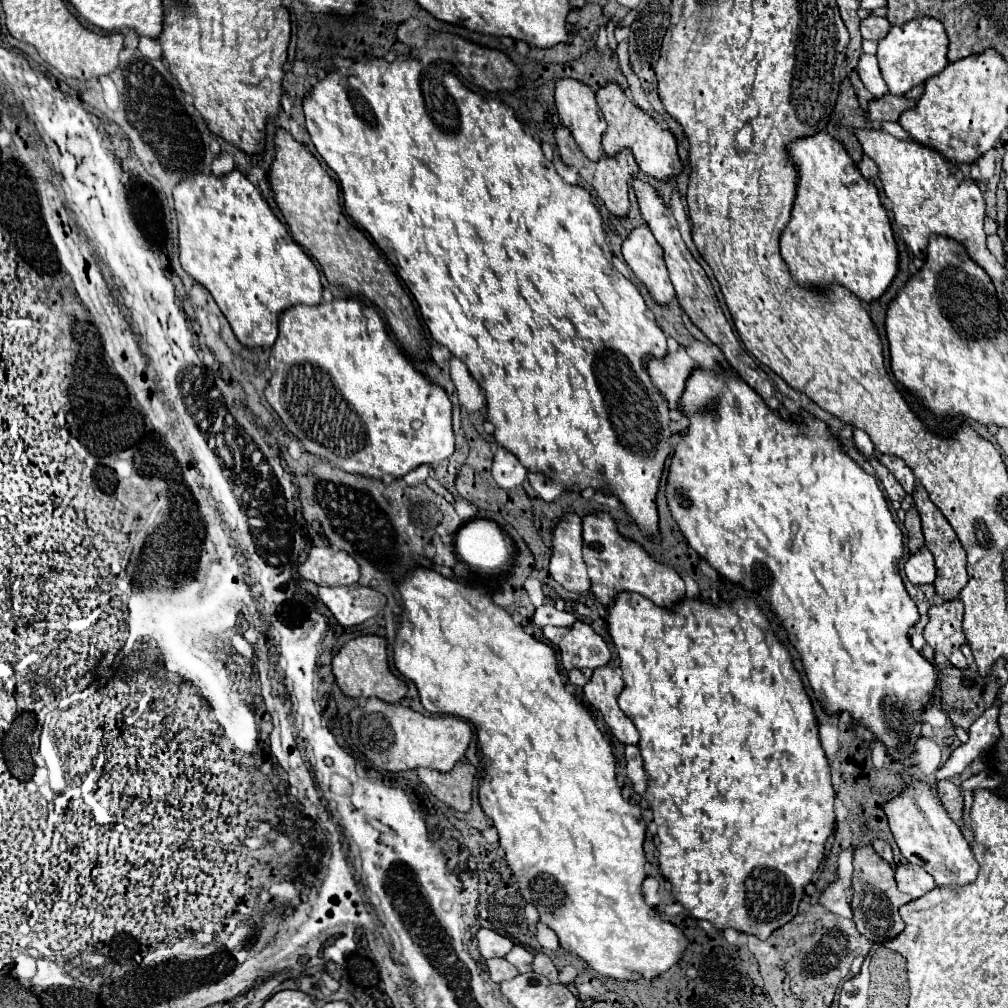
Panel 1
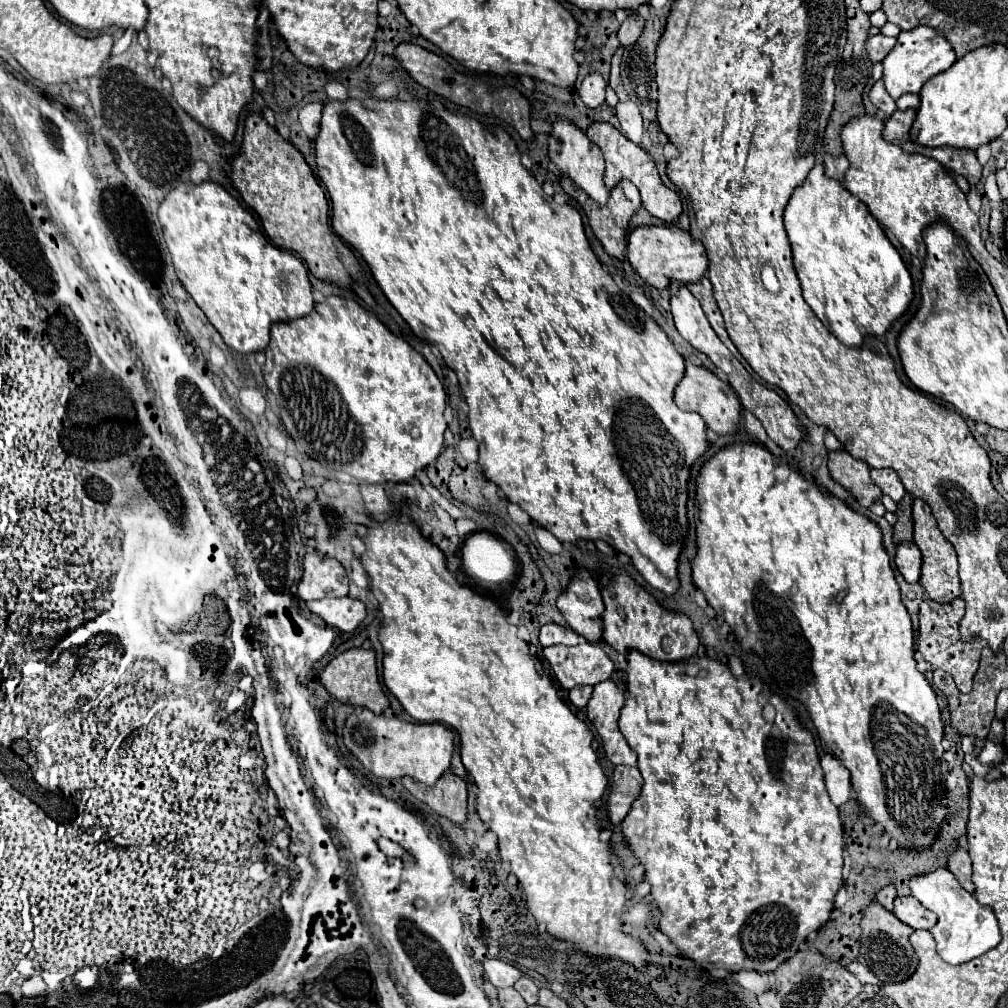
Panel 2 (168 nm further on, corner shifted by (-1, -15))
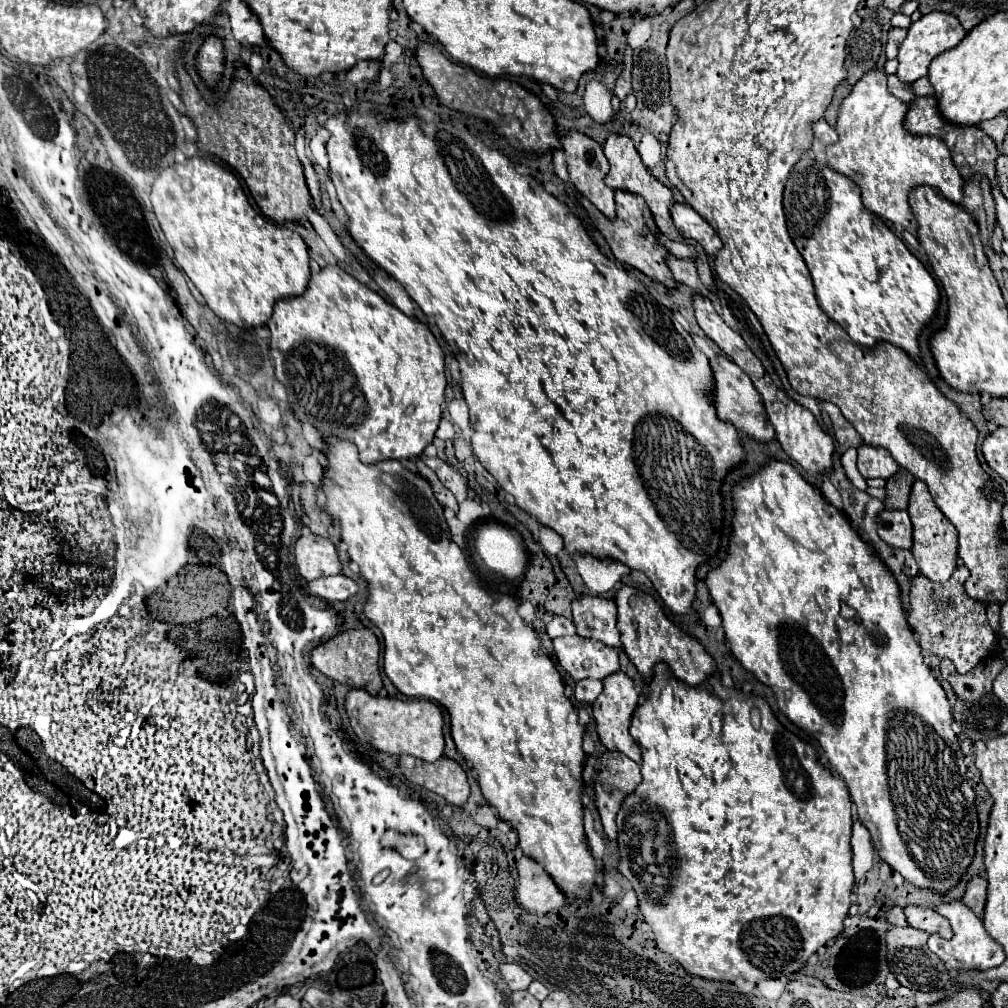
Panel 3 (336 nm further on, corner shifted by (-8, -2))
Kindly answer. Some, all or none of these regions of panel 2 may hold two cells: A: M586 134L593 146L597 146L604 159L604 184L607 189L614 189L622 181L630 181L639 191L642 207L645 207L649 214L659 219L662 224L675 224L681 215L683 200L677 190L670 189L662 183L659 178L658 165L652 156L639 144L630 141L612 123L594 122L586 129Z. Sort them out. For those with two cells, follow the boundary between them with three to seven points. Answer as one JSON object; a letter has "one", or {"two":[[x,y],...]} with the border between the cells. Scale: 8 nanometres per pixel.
{"A":"one"}

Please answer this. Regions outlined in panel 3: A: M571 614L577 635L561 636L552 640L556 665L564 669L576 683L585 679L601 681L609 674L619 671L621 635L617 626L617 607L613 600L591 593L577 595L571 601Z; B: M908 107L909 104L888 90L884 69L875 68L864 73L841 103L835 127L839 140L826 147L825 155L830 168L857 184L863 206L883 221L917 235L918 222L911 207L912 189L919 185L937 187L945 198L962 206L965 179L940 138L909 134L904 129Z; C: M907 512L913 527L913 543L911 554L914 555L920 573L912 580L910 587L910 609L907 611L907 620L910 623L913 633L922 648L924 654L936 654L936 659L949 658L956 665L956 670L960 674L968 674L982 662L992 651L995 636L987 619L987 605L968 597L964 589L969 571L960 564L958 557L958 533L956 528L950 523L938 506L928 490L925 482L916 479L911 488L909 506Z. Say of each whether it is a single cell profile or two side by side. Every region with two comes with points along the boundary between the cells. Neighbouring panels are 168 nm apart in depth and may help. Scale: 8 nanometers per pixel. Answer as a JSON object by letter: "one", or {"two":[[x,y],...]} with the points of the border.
{"A":{"two":[[577,635],[590,637],[619,649]]},"B":"one","C":{"two":[[960,564],[942,582],[933,581],[920,573]]}}

